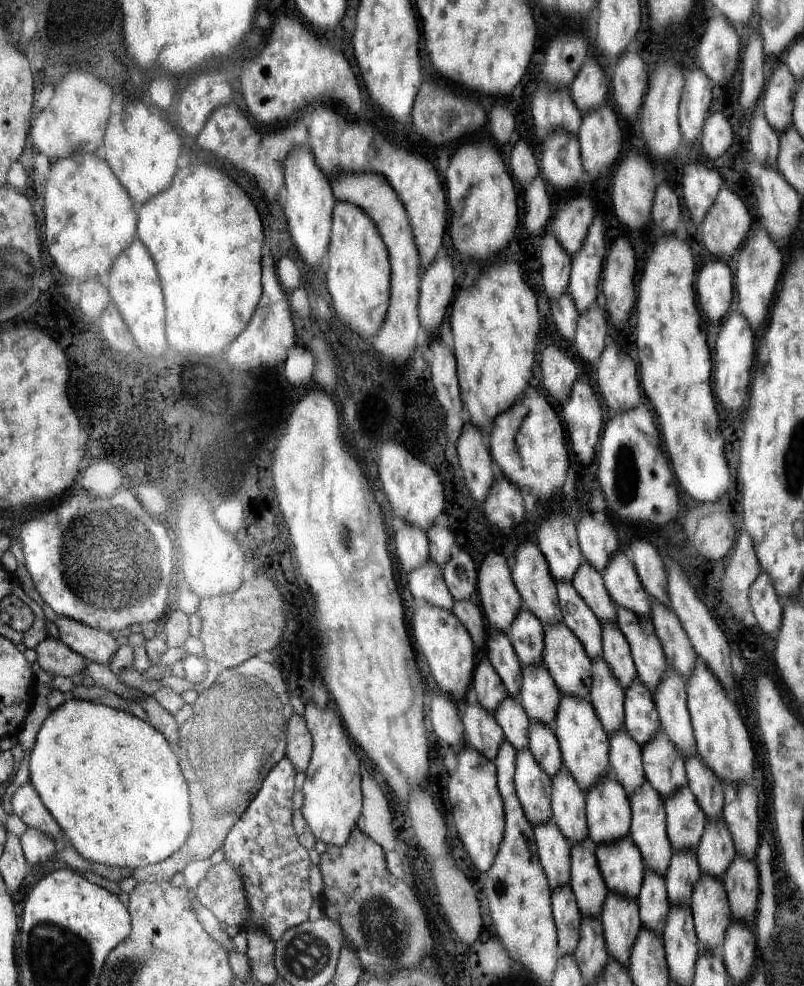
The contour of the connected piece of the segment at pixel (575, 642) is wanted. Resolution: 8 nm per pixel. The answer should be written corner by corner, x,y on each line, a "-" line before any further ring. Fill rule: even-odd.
552,622
546,624
544,629
544,653
542,656
543,666
550,674
554,684
564,694
585,698
590,695
592,686
592,666
591,660
582,647
582,642
570,631
564,622

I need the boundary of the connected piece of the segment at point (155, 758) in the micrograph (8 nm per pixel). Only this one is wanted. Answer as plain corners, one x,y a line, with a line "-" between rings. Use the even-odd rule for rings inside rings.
68,697
64,704
52,711
42,723
42,728
36,736
30,758
28,758
28,766
30,767
29,783
34,786
34,790
38,792
44,807
56,820
63,835
66,836
64,838
67,844
74,847
90,863
96,862
112,867
120,866
120,868
128,867
133,870
145,868
167,860
186,844
190,836
193,825
189,787
180,769
179,758
174,755
166,738
158,730
155,730
146,719
140,720
128,711
118,711
102,704
93,704
92,702

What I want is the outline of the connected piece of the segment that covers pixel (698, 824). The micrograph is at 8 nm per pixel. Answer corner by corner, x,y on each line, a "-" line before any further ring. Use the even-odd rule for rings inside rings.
688,786
678,788
664,799
664,807
665,829
673,849
696,851
707,819
692,790

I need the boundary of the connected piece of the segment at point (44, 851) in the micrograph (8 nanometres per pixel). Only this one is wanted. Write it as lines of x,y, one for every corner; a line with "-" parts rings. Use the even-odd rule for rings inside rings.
27,828
20,837
21,846
31,867
37,864
44,864
54,858
56,853
55,842
44,831
38,828

